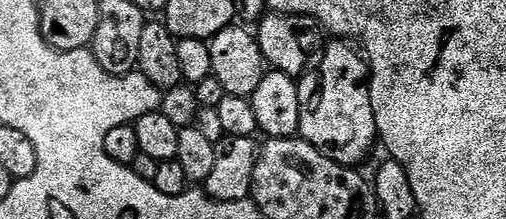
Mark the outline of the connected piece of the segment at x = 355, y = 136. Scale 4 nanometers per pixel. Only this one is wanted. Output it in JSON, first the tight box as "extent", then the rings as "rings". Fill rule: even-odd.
{"extent":[297,37,378,168],"rings":[[[332,37],[328,41],[316,69],[305,70],[297,80],[298,135],[339,165],[355,168],[378,141],[377,121],[369,95],[371,73],[367,58],[349,40]]]}

